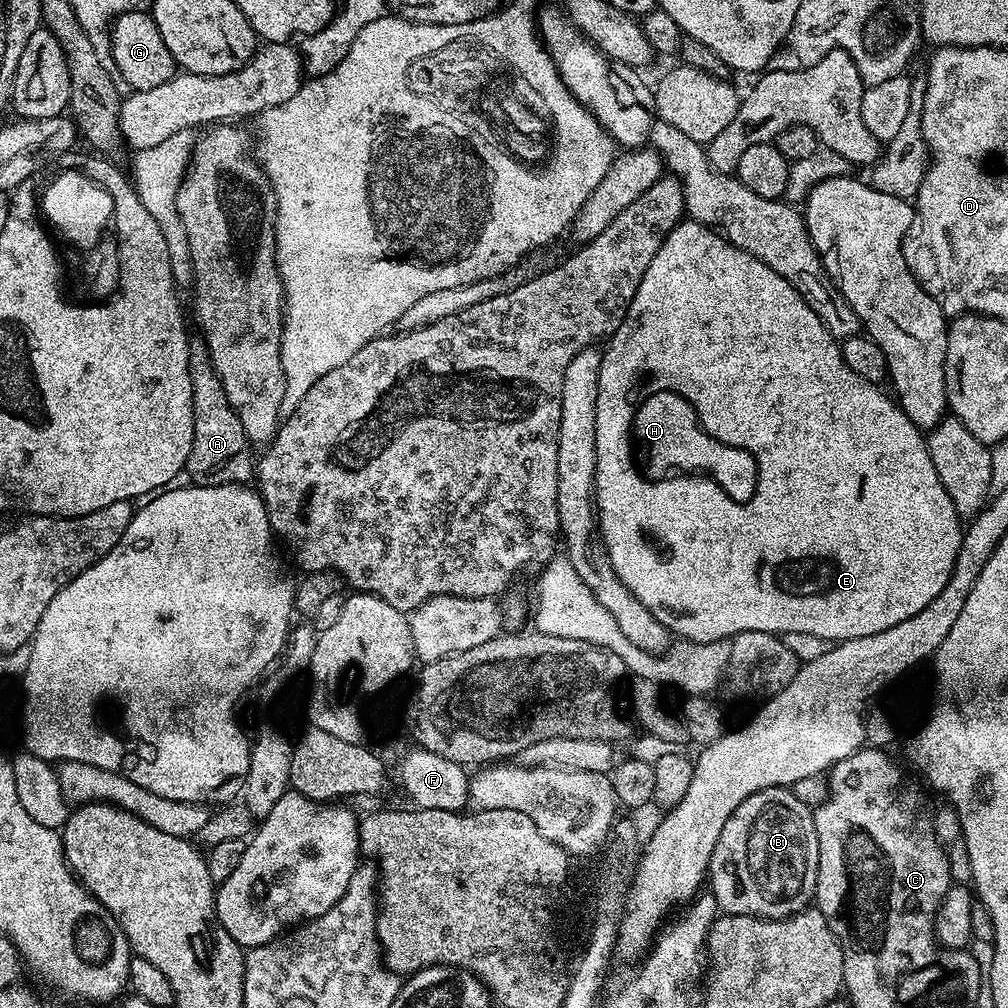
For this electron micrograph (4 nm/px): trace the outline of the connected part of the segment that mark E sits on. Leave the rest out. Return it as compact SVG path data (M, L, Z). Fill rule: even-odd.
M676 224L662 246L658 246L658 254L650 258L650 266L646 266L646 274L642 274L638 282L638 290L630 302L626 318L603 349L604 361L598 378L594 503L598 513L599 540L604 544L614 574L633 598L668 628L673 637L699 644L726 640L740 631L814 634L829 642L866 638L866 634L882 634L882 630L890 630L890 626L898 626L898 622L914 618L914 614L926 610L926 606L942 594L946 582L950 582L964 537L962 518L954 510L954 502L950 502L950 494L946 494L946 486L942 486L938 470L934 470L934 462L930 462L925 433L906 418L899 404L887 391L883 392L885 389L881 385L858 378L858 374L846 366L840 346L841 341L830 334L822 318L810 310L798 290L794 290L782 274L774 274L766 262L754 258L754 254L746 254L746 250L735 248L725 236L705 224ZM652 388L680 388L680 392L700 408L700 416L708 420L708 428L712 428L720 440L744 444L744 448L752 448L752 452L760 456L760 476L764 476L764 480L760 480L760 492L756 492L756 500L748 502L748 508L736 508L726 490L703 474L636 480L634 470L637 465L628 448L624 448L624 432L628 432L632 404L636 404L644 392L652 392Z

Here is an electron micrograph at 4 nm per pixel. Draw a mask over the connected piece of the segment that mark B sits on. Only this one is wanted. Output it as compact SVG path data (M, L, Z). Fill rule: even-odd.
M787 787L767 788L758 794L750 794L726 818L718 842L714 842L714 854L710 854L707 883L710 894L716 899L716 907L729 916L763 916L769 920L783 920L795 912L802 912L813 903L818 874L818 834L812 821L813 809L798 802Z

